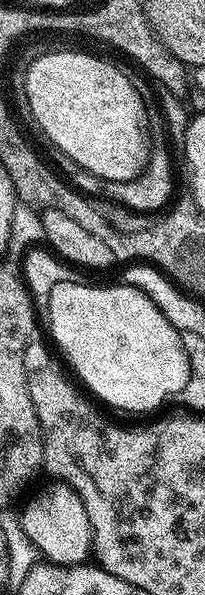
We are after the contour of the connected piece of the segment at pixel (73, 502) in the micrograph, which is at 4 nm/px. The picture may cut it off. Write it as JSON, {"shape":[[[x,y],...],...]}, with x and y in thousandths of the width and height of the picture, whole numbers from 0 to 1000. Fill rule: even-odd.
{"shape":[[[288,808],[239,810],[239,818],[215,818],[137,847],[122,849],[117,859],[93,861],[98,879],[112,882],[132,901],[166,909],[180,928],[220,941],[249,946],[400,946],[434,938],[449,923],[449,891],[439,889],[439,876],[410,861],[400,842],[380,835],[380,829],[361,829],[351,818],[332,818],[317,812]]]}

